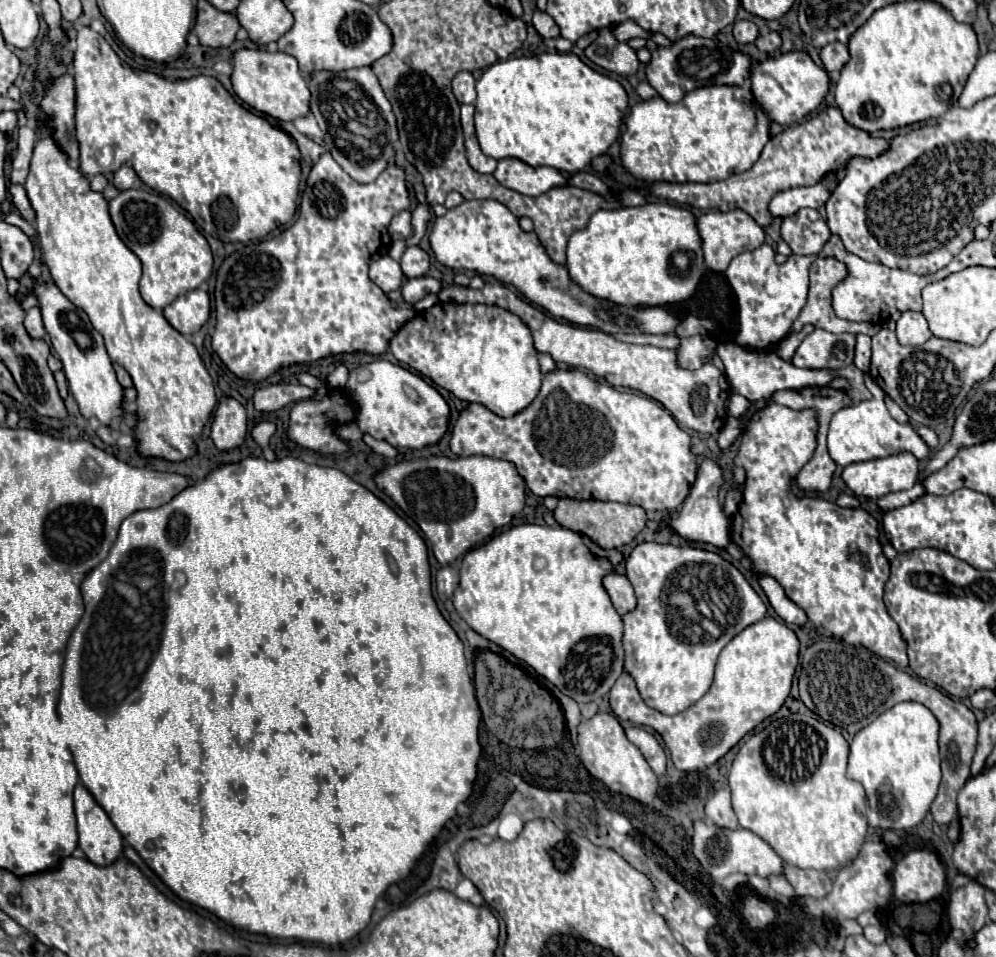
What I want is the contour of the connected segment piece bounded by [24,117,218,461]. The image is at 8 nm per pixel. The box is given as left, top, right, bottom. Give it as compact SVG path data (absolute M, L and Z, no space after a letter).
M36 119L36 143L34 155L30 161L30 173L26 177L28 199L36 211L36 231L44 255L44 263L50 269L50 275L58 289L86 315L94 329L104 337L108 355L114 363L120 363L132 377L134 387L138 389L138 417L140 425L136 427L136 441L140 455L162 457L168 461L184 461L194 455L194 441L198 439L202 427L210 421L212 411L218 403L214 395L212 377L208 375L196 347L180 335L160 311L148 307L138 291L140 281L140 259L124 245L124 241L116 235L108 213L108 201L102 193L90 189L90 181L82 175L80 169L68 165L68 155L56 147L52 139L52 127L48 127L46 119Z

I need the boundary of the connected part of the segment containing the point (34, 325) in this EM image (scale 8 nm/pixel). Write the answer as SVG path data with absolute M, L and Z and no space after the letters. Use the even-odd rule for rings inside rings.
M38 307L28 309L28 315L26 315L24 325L26 325L26 331L30 335L46 335L44 325L42 325L42 315L40 315L40 309Z

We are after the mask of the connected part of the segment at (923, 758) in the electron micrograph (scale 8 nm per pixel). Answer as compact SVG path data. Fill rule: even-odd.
M904 701L884 711L854 735L846 775L860 781L866 789L866 817L872 829L910 829L928 813L940 785L938 729L938 719L928 707L916 701Z

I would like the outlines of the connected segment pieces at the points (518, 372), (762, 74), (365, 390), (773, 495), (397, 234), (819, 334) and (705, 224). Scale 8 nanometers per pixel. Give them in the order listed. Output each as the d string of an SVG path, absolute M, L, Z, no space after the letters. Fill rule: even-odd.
M438 301L430 309L416 313L398 329L398 333L390 339L390 351L400 363L410 365L420 375L432 379L436 385L454 393L458 399L480 403L500 417L512 417L524 407L528 407L538 395L542 383L538 351L534 349L534 341L528 327L522 323L520 317L500 307Z
M790 51L780 57L768 57L752 69L752 97L754 103L768 115L770 121L780 125L792 125L812 113L828 93L828 73L818 67L806 53Z
M372 361L350 373L346 393L360 407L356 425L374 439L384 439L394 447L422 449L434 445L448 431L450 407L444 397L420 375L390 361Z
M772 403L754 413L748 427L742 431L740 449L734 459L736 465L744 467L746 483L740 503L740 525L736 525L730 535L732 543L742 549L744 557L752 563L752 573L774 577L784 587L788 599L806 611L820 633L838 637L848 645L864 645L874 655L906 669L906 641L882 601L890 563L878 541L878 519L866 509L844 509L820 497L796 497L790 491L794 477L816 449L816 429L816 417L810 417L810 411L794 411Z
M410 211L398 213L390 223L390 237L392 239L408 239L412 237L412 223L410 223Z
M814 329L792 357L792 365L804 369L840 369L854 361L856 335L834 335L824 329Z
M740 209L734 211L712 211L702 217L698 217L698 231L702 237L702 247L704 247L704 261L712 271L726 271L728 263L744 253L744 251L754 251L764 243L764 229L746 213Z

